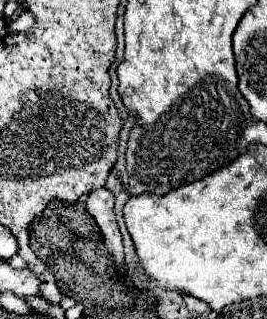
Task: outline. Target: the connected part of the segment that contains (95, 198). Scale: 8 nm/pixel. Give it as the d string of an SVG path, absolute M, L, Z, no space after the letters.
M106 187L96 189L88 195L86 199L86 211L96 219L106 247L110 249L110 253L114 255L114 261L124 267L124 251L122 251L122 233L118 229L116 223L116 215L114 215L114 193Z

